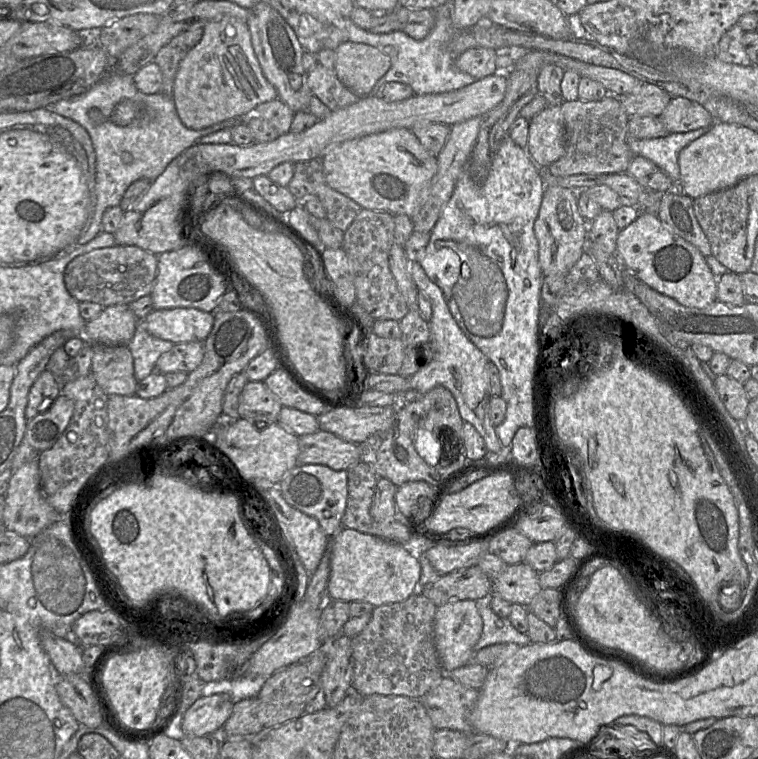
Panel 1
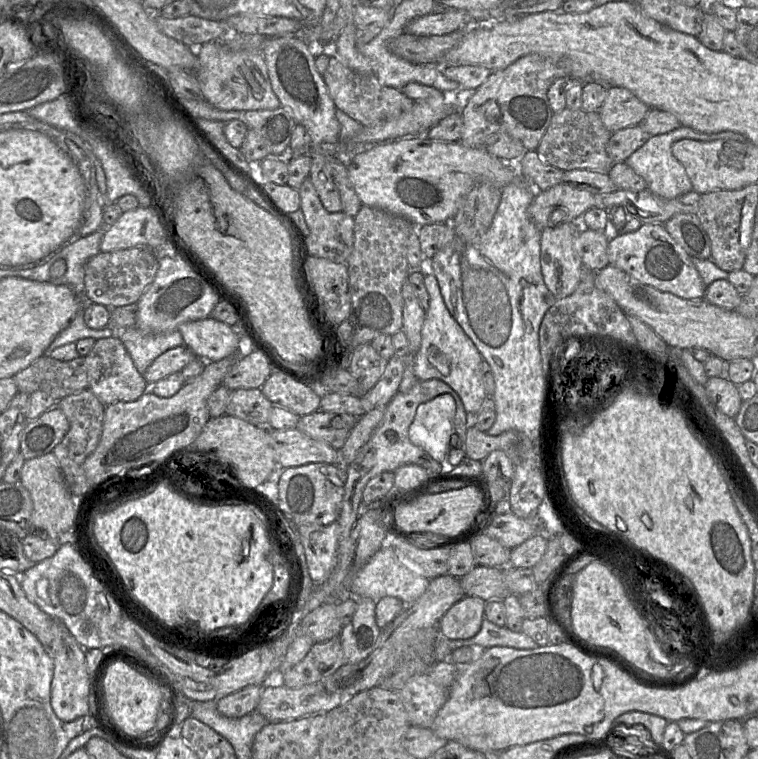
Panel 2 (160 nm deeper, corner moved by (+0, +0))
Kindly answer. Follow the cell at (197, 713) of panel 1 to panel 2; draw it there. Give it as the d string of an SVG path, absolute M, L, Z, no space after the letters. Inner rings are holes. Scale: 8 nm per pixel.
M249 685L216 701L219 713L230 718L240 718L257 709L263 685Z

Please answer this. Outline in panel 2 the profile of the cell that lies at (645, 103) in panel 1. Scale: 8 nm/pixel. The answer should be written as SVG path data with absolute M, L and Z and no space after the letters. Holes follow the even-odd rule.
M610 86L599 113L605 127L613 134L618 130L638 125L650 107L638 99L630 90Z

